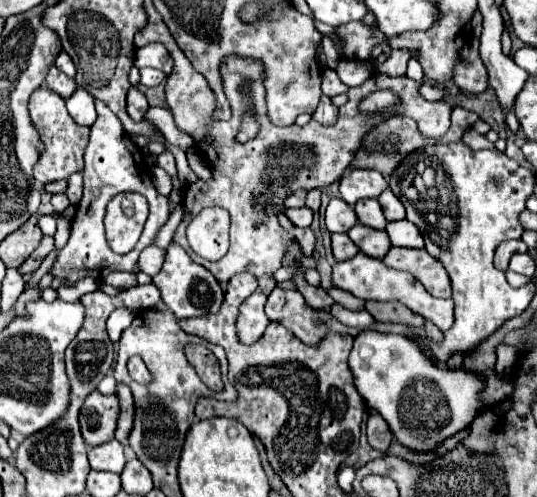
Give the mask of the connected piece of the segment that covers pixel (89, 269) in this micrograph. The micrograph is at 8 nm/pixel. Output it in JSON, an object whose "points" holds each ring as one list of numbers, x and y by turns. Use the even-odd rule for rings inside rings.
{"points":[[95,101,97,107,97,121,91,127,91,137,85,147,85,169,83,169,83,197,77,205,75,217,71,219,71,237,65,243,63,249,57,251,55,263,49,272,55,278,61,278,73,286,83,277,93,277,93,279,105,279,113,271,129,271,129,273,139,273,139,253,155,243,155,235,159,229,167,223,171,207,169,199,157,193,153,187,149,167,145,163,145,157,137,143,131,141,131,135,123,129,121,121,115,117,113,111,107,109,105,103],[123,191,137,191,147,197,149,201,149,219,145,223,145,231,135,245,133,253,127,253,125,257,117,257,103,235,103,217,105,217,105,207,113,195,123,193]]}

